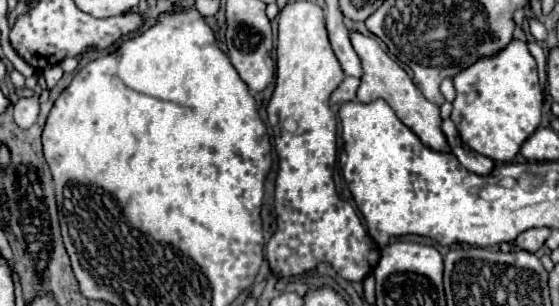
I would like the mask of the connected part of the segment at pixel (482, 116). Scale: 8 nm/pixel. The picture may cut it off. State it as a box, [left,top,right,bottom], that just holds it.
[450,40,542,162]

